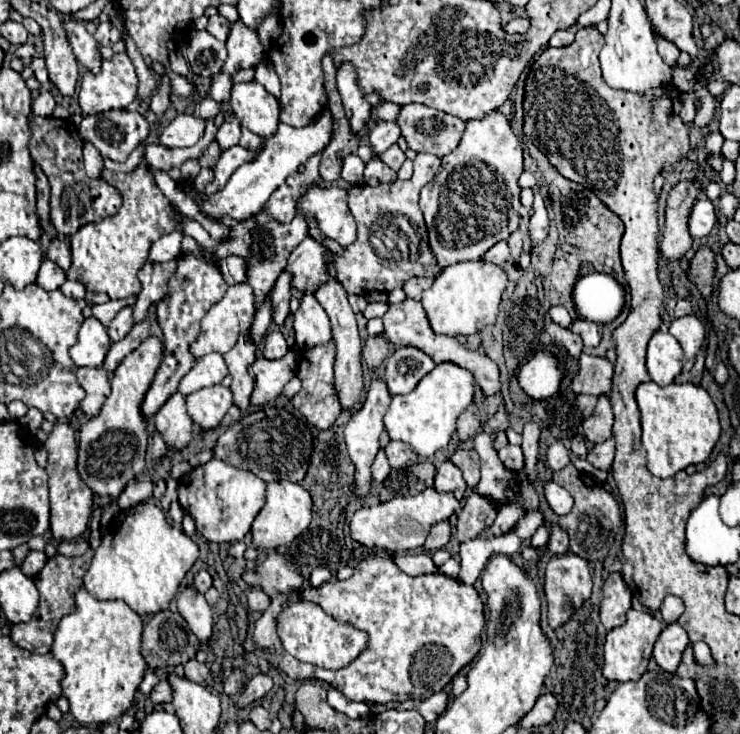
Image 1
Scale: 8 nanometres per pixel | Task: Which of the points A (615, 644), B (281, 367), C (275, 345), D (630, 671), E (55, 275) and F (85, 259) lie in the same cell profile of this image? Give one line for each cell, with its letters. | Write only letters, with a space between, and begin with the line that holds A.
A D
B
C
E
F

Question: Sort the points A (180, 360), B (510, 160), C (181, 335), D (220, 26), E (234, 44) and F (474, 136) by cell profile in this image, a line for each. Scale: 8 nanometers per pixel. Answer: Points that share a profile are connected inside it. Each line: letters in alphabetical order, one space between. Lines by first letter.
A C
B F
D
E

